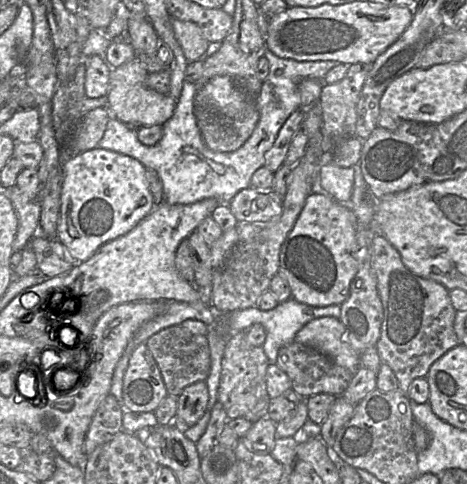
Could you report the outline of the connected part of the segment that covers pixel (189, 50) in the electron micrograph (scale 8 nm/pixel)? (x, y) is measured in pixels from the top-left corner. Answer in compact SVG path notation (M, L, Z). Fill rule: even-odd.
M176 18L172 19L172 26L186 60L203 60L210 42L203 36L200 27L192 21Z

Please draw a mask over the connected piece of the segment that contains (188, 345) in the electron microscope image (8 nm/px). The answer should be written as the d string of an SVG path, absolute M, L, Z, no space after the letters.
M173 325L149 337L146 345L160 369L168 395L178 397L187 386L207 380L211 357L206 336L193 334L181 325Z

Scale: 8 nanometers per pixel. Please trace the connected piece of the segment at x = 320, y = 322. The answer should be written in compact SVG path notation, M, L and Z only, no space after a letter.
M334 317L309 321L297 332L294 341L316 349L352 374L360 366L359 355L346 340L345 327Z

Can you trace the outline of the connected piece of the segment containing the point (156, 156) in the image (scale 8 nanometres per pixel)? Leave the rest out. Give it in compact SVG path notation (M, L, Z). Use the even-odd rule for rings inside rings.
M268 49L264 56L269 61L269 73L257 96L259 121L251 136L236 151L215 152L205 145L195 116L197 84L186 80L184 80L174 113L162 125L163 135L156 145L142 144L137 138L137 128L128 126L112 116L108 120L103 137L97 147L131 156L146 168L158 172L163 183L164 202L167 204L188 205L208 198L214 198L220 204L229 204L235 194L250 188L251 177L256 170L264 166L265 153L272 147L280 128L292 112L301 108L298 89L300 81L304 78L323 80L331 68L339 65L338 62L328 60L297 61L280 58ZM277 69L282 70L281 76L275 75ZM209 162L222 165L224 173L220 175L215 172Z

